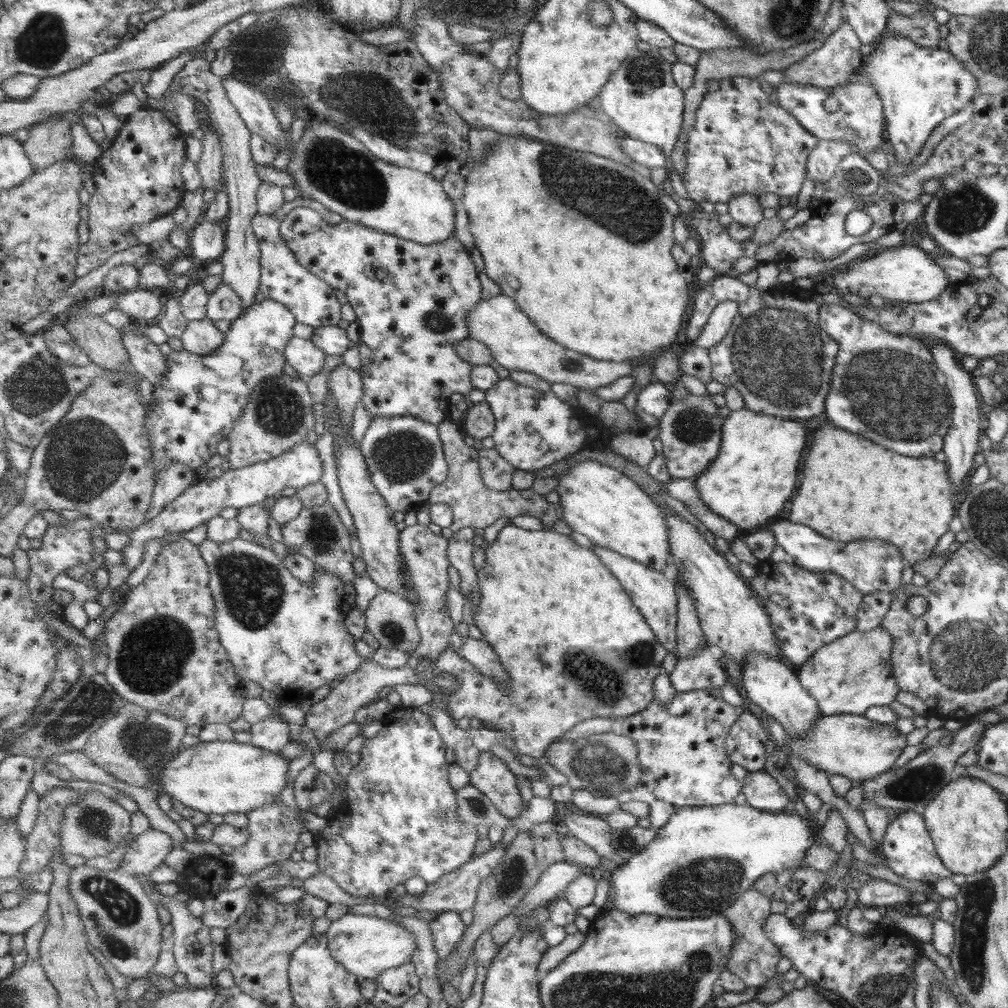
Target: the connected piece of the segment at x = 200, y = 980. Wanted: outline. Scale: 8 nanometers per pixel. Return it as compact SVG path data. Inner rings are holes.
M137 876L137 878L143 883L145 892L155 901L155 904L164 906L172 914L174 932L169 946L174 951L179 970L189 978L190 987L211 988L216 986L216 974L214 974L216 943L211 936L211 927L207 926L202 918L196 918L192 914L187 902L163 894L151 877Z

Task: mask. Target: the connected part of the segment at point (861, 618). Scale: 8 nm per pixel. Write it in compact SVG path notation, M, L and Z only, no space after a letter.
M876 591L863 596L856 613L856 630L866 632L880 626L880 621L888 612L892 602L892 593Z

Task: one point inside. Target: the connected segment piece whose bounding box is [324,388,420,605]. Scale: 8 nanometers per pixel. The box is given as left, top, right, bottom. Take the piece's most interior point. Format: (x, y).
(380, 538)

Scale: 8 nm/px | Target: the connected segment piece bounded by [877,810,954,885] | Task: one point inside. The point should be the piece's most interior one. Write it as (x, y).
(907, 848)

